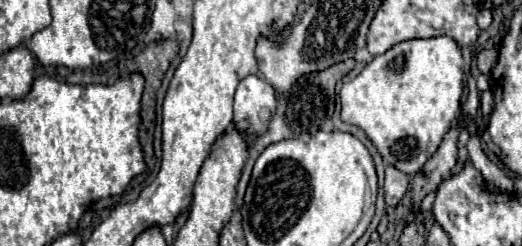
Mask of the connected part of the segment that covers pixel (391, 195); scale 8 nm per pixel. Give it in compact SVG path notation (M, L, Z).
M386 166L384 192L386 192L386 204L388 204L388 206L396 206L396 204L404 198L408 186L410 186L408 174L396 170L394 166Z

